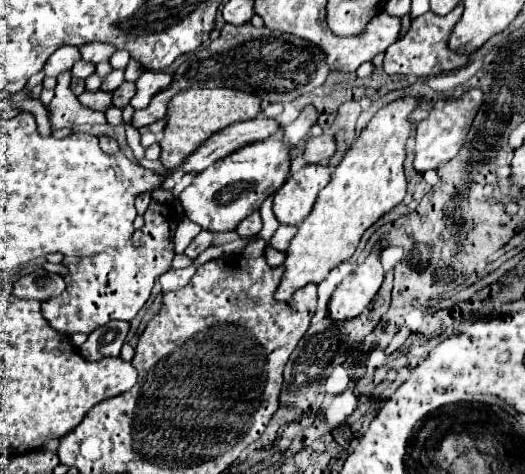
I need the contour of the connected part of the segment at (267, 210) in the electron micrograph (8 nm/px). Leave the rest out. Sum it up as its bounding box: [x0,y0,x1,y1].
[258,192,279,243]

